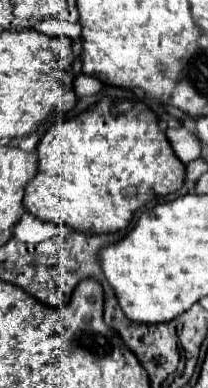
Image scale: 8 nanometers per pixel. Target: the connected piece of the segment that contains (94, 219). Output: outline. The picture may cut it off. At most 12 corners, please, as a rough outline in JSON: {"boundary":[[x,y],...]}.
{"boundary":[[143,101],[51,125],[25,209],[125,229],[183,185]]}

